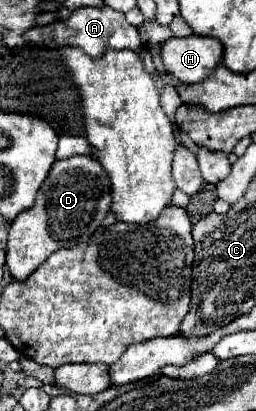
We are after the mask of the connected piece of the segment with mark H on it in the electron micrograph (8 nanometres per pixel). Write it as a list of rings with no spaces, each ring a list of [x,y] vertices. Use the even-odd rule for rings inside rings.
[[[188,36],[188,38],[168,38],[162,44],[162,60],[168,74],[184,84],[194,84],[204,80],[220,64],[222,44],[216,38]]]

